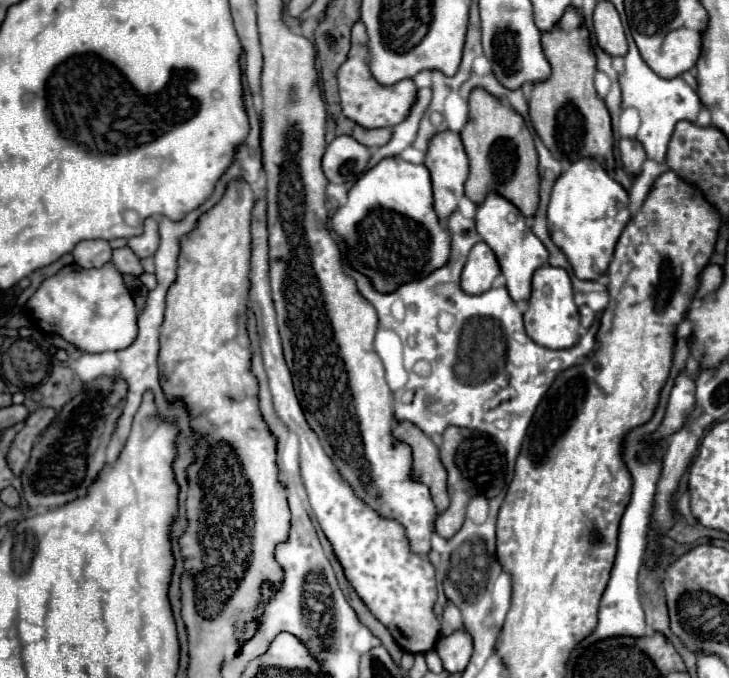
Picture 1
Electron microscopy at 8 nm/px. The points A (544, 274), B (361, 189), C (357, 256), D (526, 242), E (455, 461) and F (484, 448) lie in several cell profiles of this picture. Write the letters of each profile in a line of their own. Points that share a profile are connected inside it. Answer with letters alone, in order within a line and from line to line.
A
B C
D
E F

